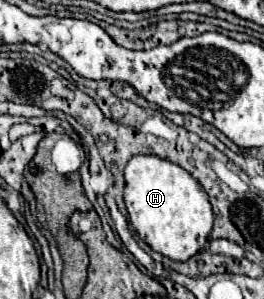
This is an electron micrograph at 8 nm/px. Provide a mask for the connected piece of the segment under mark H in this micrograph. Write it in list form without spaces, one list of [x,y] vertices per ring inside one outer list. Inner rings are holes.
[[[133,156],[125,166],[125,206],[137,236],[155,252],[185,262],[209,244],[213,212],[207,192],[181,166],[159,156]]]

